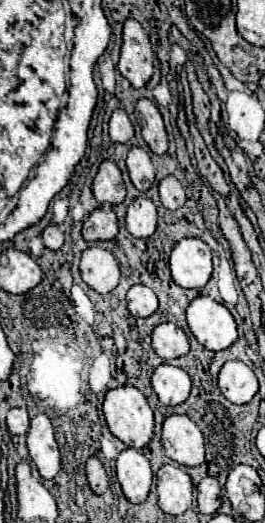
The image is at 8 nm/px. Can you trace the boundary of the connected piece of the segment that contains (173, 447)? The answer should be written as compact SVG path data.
M170 415L164 421L164 453L180 465L204 463L204 435L186 415Z

